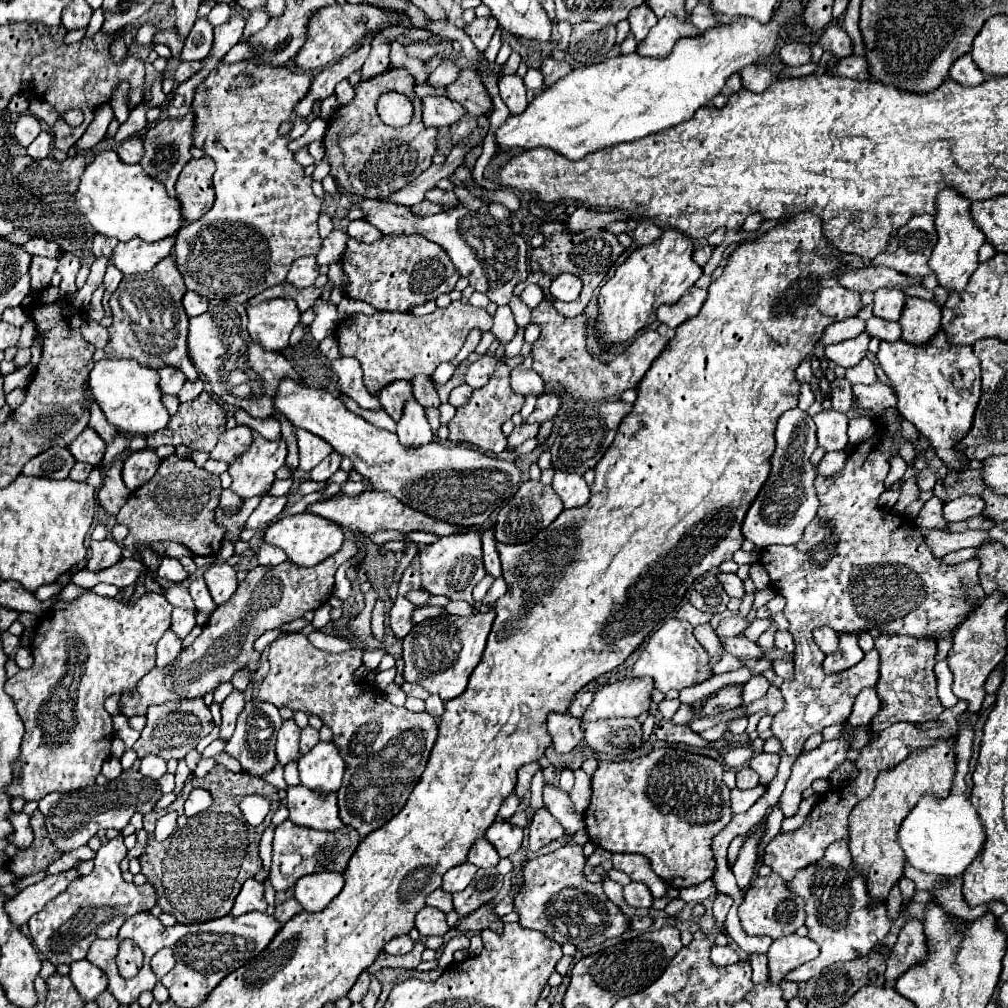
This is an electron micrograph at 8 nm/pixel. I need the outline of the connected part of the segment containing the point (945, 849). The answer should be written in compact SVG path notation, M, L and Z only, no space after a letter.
M965 725L959 731L959 745L957 745L957 773L953 779L951 793L941 799L935 795L925 795L921 801L911 809L911 813L903 819L899 831L897 831L897 843L901 845L907 863L923 873L943 875L943 877L957 877L965 871L965 867L979 855L985 831L979 821L979 815L971 803L971 799L965 795L967 785L963 777L967 775L967 765L971 759L971 743L973 743L973 729Z

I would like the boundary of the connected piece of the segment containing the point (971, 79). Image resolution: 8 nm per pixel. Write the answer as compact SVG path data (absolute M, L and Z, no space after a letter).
M969 53L959 57L951 71L949 71L949 77L965 87L975 87L979 83L983 83L987 79L987 75L981 75L981 71L977 71L977 67L973 67L973 59L969 59Z

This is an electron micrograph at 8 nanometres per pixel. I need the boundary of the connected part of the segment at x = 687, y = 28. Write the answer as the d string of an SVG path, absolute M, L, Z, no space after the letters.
M665 15L649 31L647 39L637 45L637 53L641 57L667 57L677 39L693 35L701 35L701 31L697 31L697 27L693 27L689 21L681 23L673 15Z

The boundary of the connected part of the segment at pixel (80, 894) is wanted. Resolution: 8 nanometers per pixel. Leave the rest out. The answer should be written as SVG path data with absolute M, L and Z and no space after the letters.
M123 835L111 839L107 845L101 845L101 849L95 855L95 869L75 879L61 895L57 895L53 901L47 903L47 907L39 913L35 913L29 919L29 933L31 941L39 949L39 953L49 959L53 965L85 959L89 945L103 937L115 937L123 921L135 913L149 911L155 905L155 889L151 883L135 885L125 883L119 863L127 855L127 849L123 845Z

